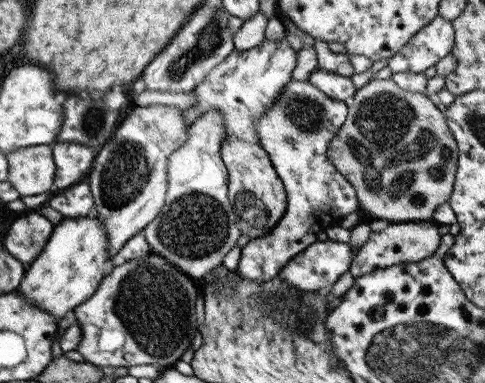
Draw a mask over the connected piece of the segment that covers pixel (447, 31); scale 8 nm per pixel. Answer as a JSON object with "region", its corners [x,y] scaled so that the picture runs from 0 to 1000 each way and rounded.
{"region":[[[901,42],[802,154],[798,175],[810,191],[874,191],[930,138],[934,123],[932,55]]]}

